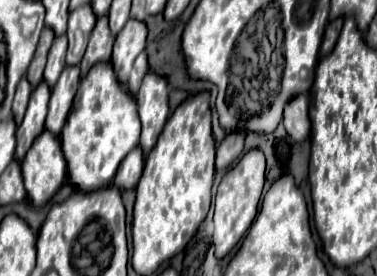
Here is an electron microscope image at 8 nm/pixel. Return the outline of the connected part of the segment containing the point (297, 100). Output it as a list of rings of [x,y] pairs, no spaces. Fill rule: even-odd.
[[[308,95],[294,97],[284,109],[284,127],[292,143],[302,143],[310,139],[310,119],[308,119]]]

